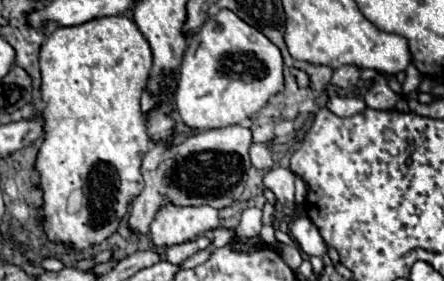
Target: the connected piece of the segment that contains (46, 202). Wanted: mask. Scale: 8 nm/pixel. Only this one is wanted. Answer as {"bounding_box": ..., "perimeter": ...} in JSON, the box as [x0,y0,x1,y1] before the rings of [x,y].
{"bounding_box":[35,16,153,250],"perimeter":[[[105,16],[105,18],[95,18],[91,22],[85,22],[81,26],[71,26],[71,28],[57,28],[55,32],[51,32],[51,36],[45,38],[43,46],[41,46],[41,56],[39,56],[39,66],[41,66],[41,98],[45,102],[45,108],[41,112],[43,118],[43,144],[37,152],[37,160],[35,160],[35,172],[39,174],[39,188],[43,190],[43,232],[51,242],[63,242],[69,244],[73,250],[85,250],[89,246],[101,244],[105,238],[109,238],[117,228],[121,218],[127,214],[127,206],[131,204],[131,200],[143,190],[143,176],[139,172],[141,168],[141,160],[143,156],[149,152],[151,142],[147,136],[147,128],[145,128],[145,118],[139,106],[141,94],[147,86],[147,78],[151,72],[151,64],[153,64],[153,56],[151,56],[151,48],[149,42],[145,40],[145,36],[139,32],[137,24],[125,16]]]}

